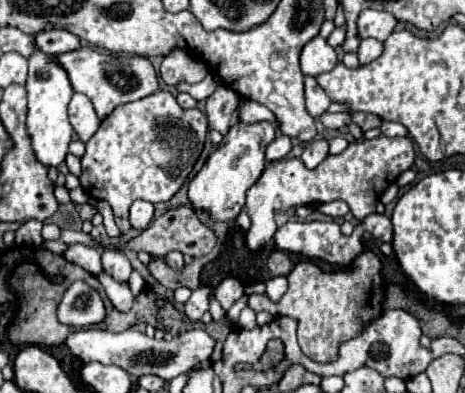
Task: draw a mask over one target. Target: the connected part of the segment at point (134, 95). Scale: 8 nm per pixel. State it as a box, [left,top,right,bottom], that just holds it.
[55,47,159,119]

